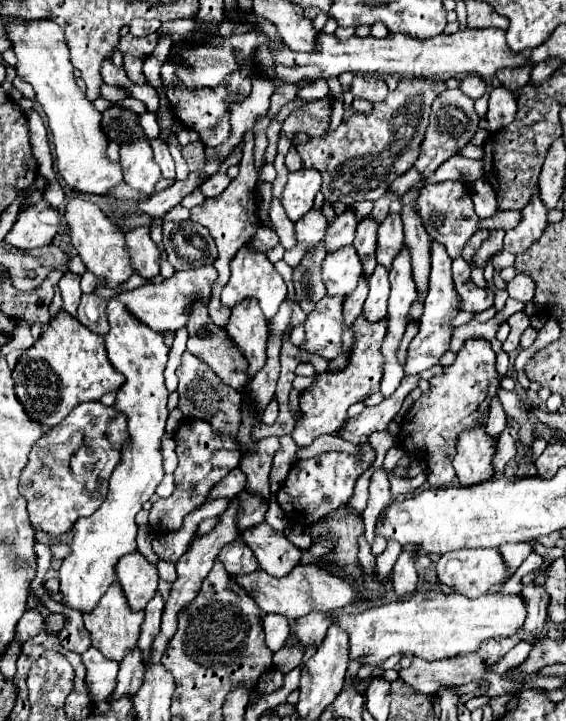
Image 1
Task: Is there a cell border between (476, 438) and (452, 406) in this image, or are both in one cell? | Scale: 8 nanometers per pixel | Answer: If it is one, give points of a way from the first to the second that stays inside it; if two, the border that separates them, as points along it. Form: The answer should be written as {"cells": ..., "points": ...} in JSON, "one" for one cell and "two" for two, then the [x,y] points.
{"cells":"two","points":[[456,481],[456,473],[452,462],[456,455],[456,444],[459,435],[474,429],[476,426],[485,425]]}

